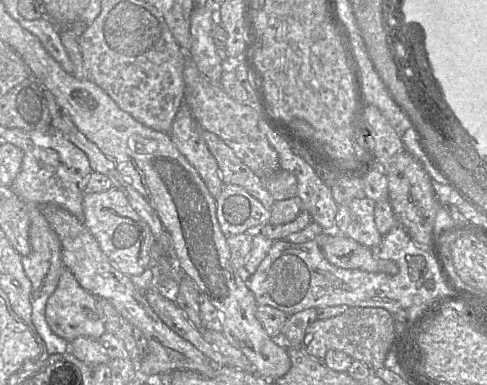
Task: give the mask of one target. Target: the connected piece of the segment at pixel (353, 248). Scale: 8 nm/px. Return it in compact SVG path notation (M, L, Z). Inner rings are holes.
M324 231L313 240L334 266L388 275L396 275L399 271L395 262L378 258L368 247L338 232Z

